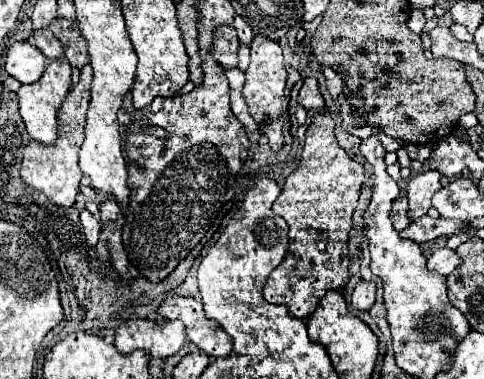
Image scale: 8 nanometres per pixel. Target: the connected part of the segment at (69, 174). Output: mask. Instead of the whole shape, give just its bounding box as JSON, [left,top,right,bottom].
[20,64,92,208]

